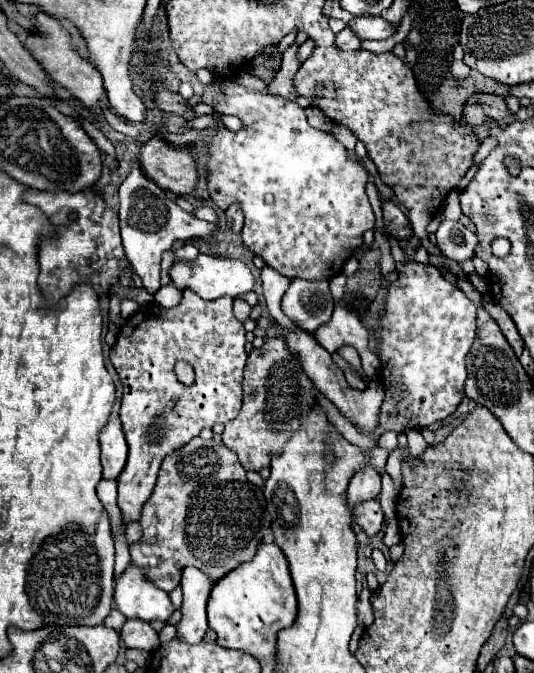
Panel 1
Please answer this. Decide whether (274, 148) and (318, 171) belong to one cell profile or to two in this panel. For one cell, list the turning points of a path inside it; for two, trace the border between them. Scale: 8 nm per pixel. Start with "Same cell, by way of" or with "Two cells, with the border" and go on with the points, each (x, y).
Same cell, by way of (296, 166)

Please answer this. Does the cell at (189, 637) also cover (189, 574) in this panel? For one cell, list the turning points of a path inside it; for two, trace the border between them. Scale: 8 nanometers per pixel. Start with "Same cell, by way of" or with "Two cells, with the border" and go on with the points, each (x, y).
Same cell, by way of (192, 606)

